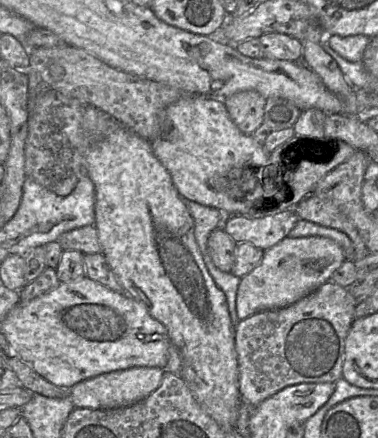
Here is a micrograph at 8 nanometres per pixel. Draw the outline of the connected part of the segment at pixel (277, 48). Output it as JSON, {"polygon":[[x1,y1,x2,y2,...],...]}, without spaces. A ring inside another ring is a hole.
{"polygon":[[266,33,258,38,262,57,273,60,301,61,303,43,282,33]]}

